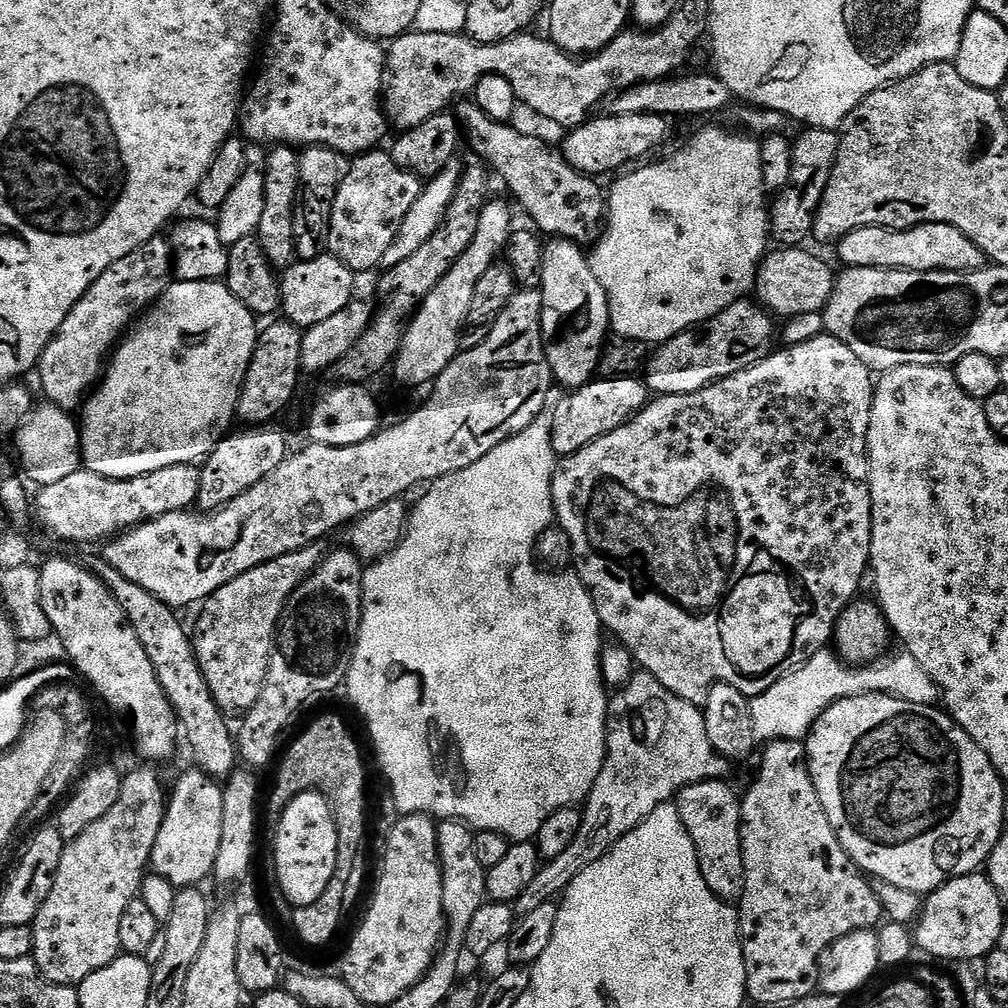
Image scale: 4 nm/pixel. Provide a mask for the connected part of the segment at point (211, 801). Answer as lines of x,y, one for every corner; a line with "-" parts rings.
192,766
176,780
166,800
164,821
152,847
150,868
173,888
191,888
213,875
218,846
221,845
223,792
219,783
200,768

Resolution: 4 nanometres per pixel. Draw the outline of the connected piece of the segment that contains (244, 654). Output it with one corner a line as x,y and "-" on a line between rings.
317,542
258,565
226,583
203,602
190,639
199,669
224,715
246,714
261,696
281,612
294,589
324,559
323,546

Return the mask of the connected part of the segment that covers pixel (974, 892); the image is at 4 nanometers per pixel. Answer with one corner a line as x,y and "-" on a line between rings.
969,874
967,876
955,876
947,880
943,886
927,893
923,901
920,915
915,921
914,944
928,956
936,960
959,961
983,961
988,953
997,947
999,935
1001,934
1006,919
1004,919
1005,903
1001,900
996,888
988,881
987,875

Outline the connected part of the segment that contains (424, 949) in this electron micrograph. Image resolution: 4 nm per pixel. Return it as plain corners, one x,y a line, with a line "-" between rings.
422,812
409,816
401,815
400,821
388,832
384,840
384,857
380,860
380,877
368,904
368,913
360,929
352,936
344,952
344,965
338,969
347,986
354,990
364,1006
384,1004
391,1006
406,990
414,987
428,973
446,931
444,907
442,906
442,870
436,837
437,821

